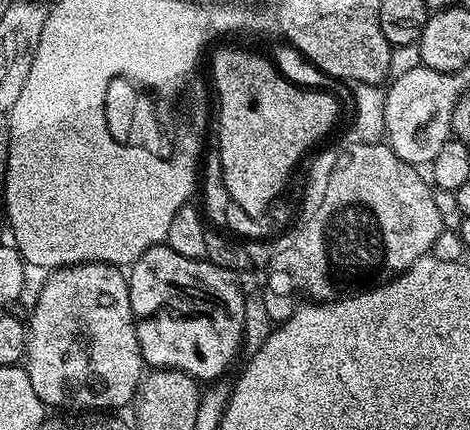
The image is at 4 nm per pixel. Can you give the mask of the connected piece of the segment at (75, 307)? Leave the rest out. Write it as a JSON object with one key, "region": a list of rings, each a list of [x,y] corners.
{"region":[[[75,263],[50,272],[27,323],[25,368],[43,404],[51,409],[119,409],[134,400],[145,378],[143,347],[129,305],[128,276],[110,263]]]}

